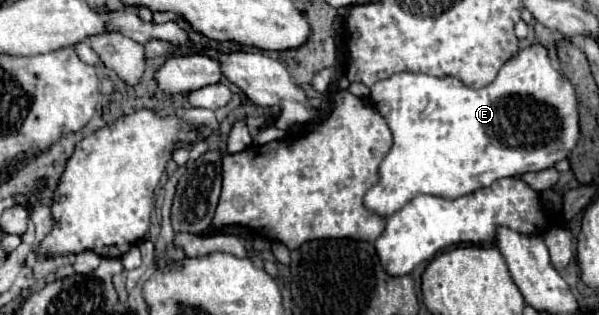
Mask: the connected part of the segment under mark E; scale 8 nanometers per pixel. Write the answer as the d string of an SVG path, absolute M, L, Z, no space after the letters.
M532 45L516 53L504 63L498 77L482 89L470 89L456 77L440 79L424 73L396 73L372 85L370 103L386 119L394 135L394 145L380 167L380 179L364 195L364 207L382 219L394 215L416 195L456 199L490 187L502 177L554 167L572 153L580 137L574 87L550 65L548 51L542 45Z

